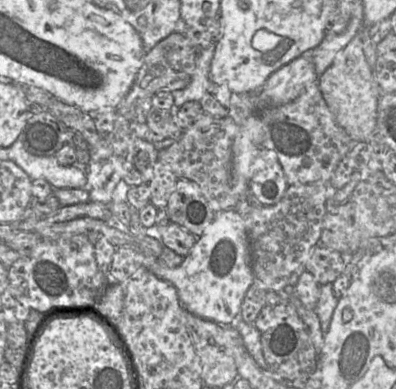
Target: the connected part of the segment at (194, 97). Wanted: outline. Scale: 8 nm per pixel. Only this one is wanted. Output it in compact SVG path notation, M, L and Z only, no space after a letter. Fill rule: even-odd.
M212 42L204 51L198 53L196 66L190 83L181 90L172 92L174 108L181 107L188 101L198 101L205 95L211 85L209 72L216 44Z

